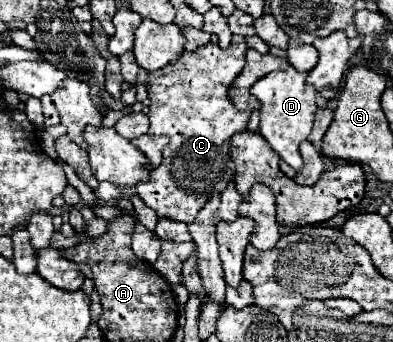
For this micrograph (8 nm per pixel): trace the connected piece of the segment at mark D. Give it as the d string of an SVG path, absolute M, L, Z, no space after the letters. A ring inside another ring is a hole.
M293 66L281 72L271 72L261 80L257 80L257 84L253 84L251 94L261 102L261 124L259 124L261 136L293 170L301 170L303 160L299 154L299 144L307 140L317 110L315 88L307 84L307 74L297 72Z

